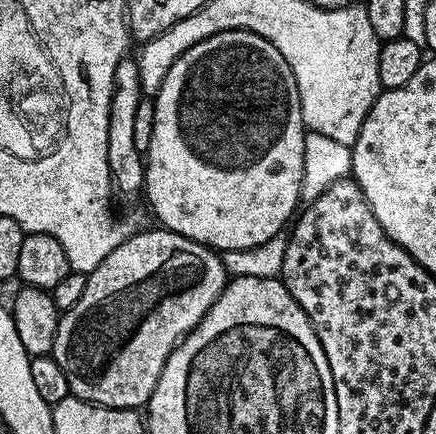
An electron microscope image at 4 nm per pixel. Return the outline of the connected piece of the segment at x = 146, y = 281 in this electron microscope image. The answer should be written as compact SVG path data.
M155 227L148 228L145 232L133 231L128 239L122 241L114 250L110 250L110 254L106 254L106 258L102 258L98 267L93 272L87 273L88 281L82 298L78 298L78 302L74 302L74 306L63 309L50 355L53 360L58 362L58 366L62 366L62 374L66 374L69 393L77 396L79 400L85 400L91 404L101 404L104 408L143 409L147 405L148 399L154 394L154 386L158 386L158 378L162 374L162 366L166 366L166 358L170 358L176 345L194 330L194 326L198 326L198 322L202 322L202 318L210 310L210 306L228 285L230 277L228 271L224 269L224 262L219 251L194 242L177 232L171 232L169 228Z

